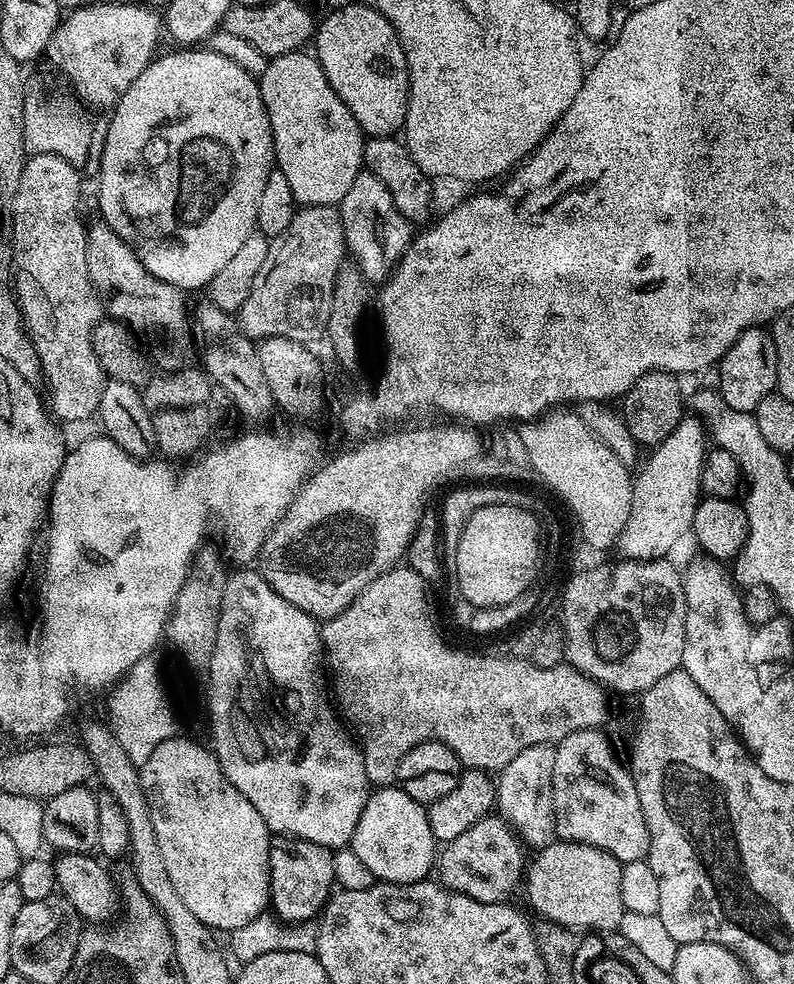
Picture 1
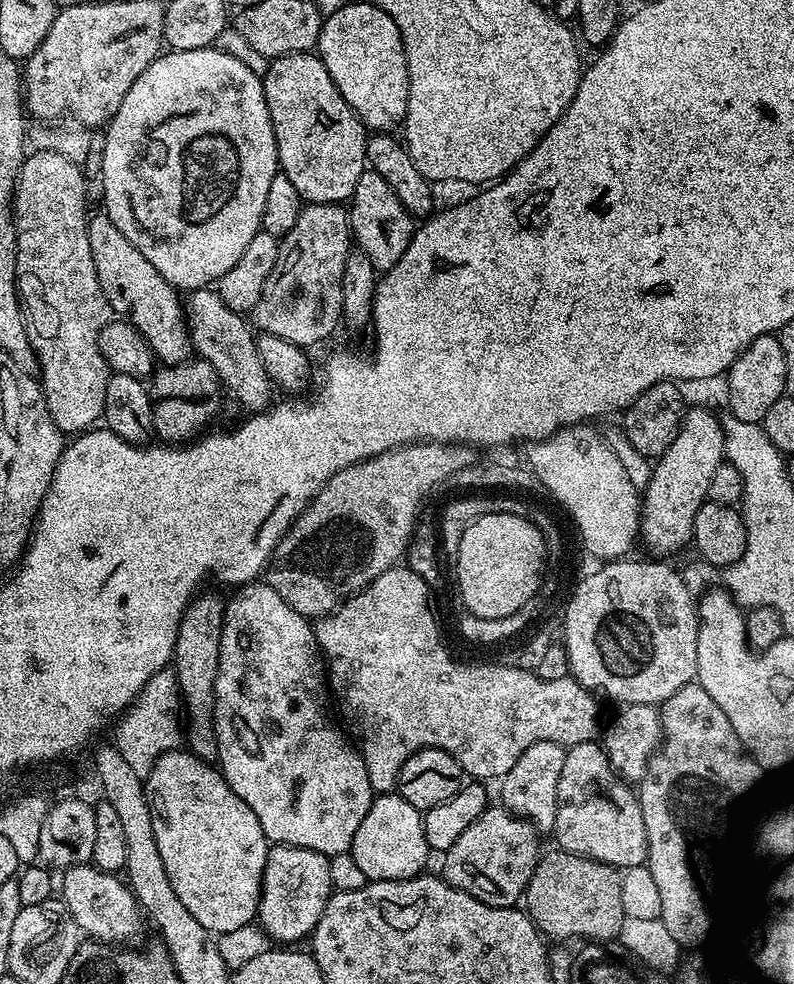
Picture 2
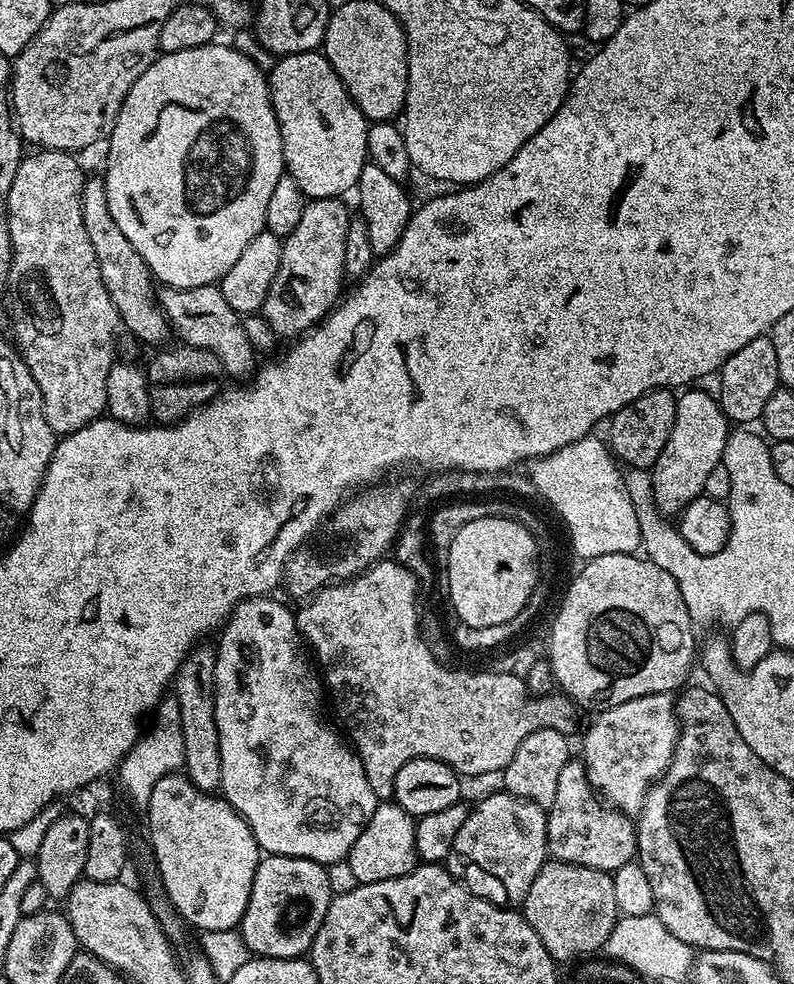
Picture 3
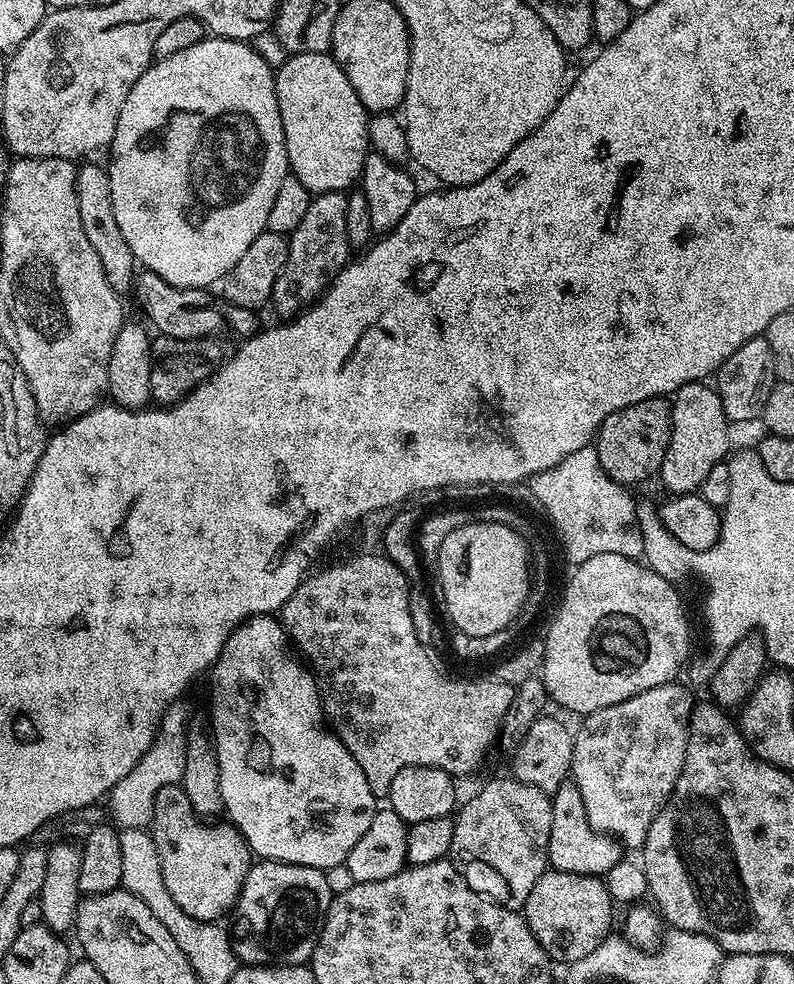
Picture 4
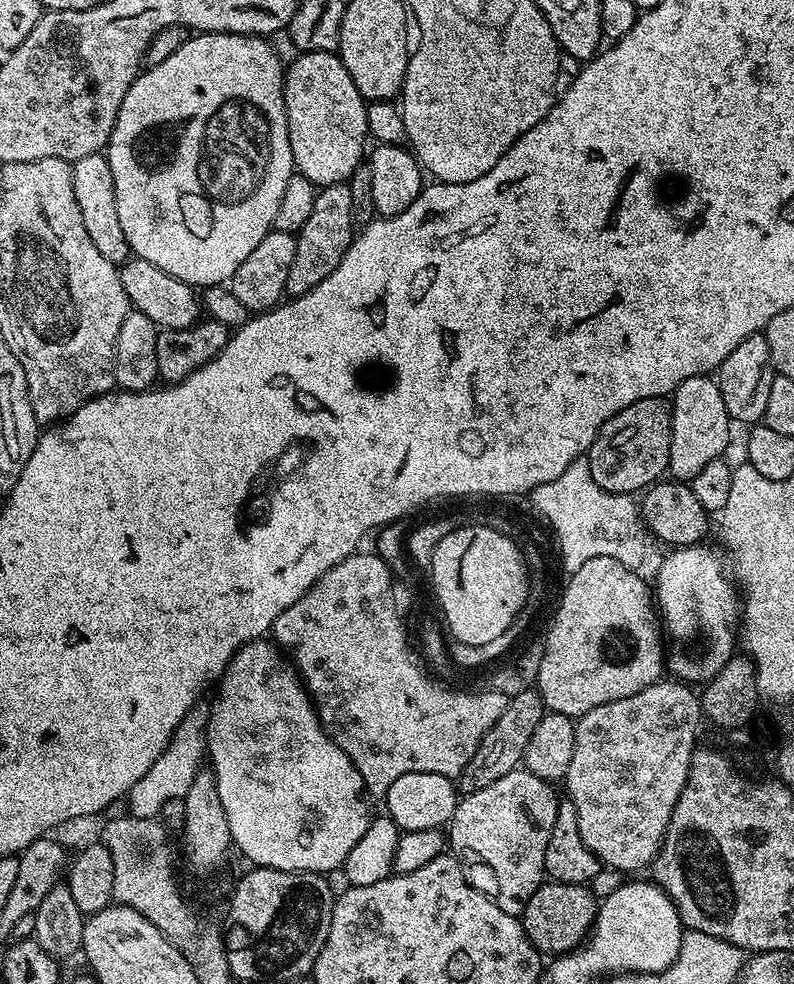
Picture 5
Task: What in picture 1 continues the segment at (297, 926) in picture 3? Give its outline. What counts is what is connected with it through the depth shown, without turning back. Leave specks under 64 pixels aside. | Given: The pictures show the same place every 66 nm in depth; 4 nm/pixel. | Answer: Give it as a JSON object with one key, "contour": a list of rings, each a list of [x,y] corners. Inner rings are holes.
{"contour":[[[277,835],[268,849],[270,866],[271,907],[275,915],[286,922],[308,922],[321,915],[328,903],[336,879],[334,878],[333,849],[318,846],[318,842],[297,836]],[[313,916],[313,918],[311,917]]]}

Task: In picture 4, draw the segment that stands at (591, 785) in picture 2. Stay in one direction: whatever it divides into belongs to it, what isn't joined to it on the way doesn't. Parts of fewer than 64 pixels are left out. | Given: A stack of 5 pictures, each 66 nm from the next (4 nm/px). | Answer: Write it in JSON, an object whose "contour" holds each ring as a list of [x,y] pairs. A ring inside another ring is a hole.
{"contour":[[[565,782],[558,786],[558,790],[551,793],[552,813],[550,814],[550,842],[548,843],[548,863],[555,871],[566,874],[586,874],[587,876],[599,876],[603,878],[622,858],[621,845],[617,844],[611,836],[603,836],[601,832],[595,832],[586,818],[586,806],[582,806],[582,794],[578,794],[578,786],[571,782]]]}

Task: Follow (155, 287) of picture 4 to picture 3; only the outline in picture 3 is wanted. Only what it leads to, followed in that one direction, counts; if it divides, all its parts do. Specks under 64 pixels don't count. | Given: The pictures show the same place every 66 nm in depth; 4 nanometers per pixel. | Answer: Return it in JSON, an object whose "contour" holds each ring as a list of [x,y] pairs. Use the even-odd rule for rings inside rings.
{"contour":[[[216,284],[194,286],[193,288],[161,287],[158,292],[158,303],[168,319],[171,331],[177,336],[177,341],[190,348],[210,350],[224,364],[224,371],[230,377],[248,378],[257,367],[257,349],[253,348],[250,338],[246,338],[244,321],[241,313],[234,311],[222,298]]]}

